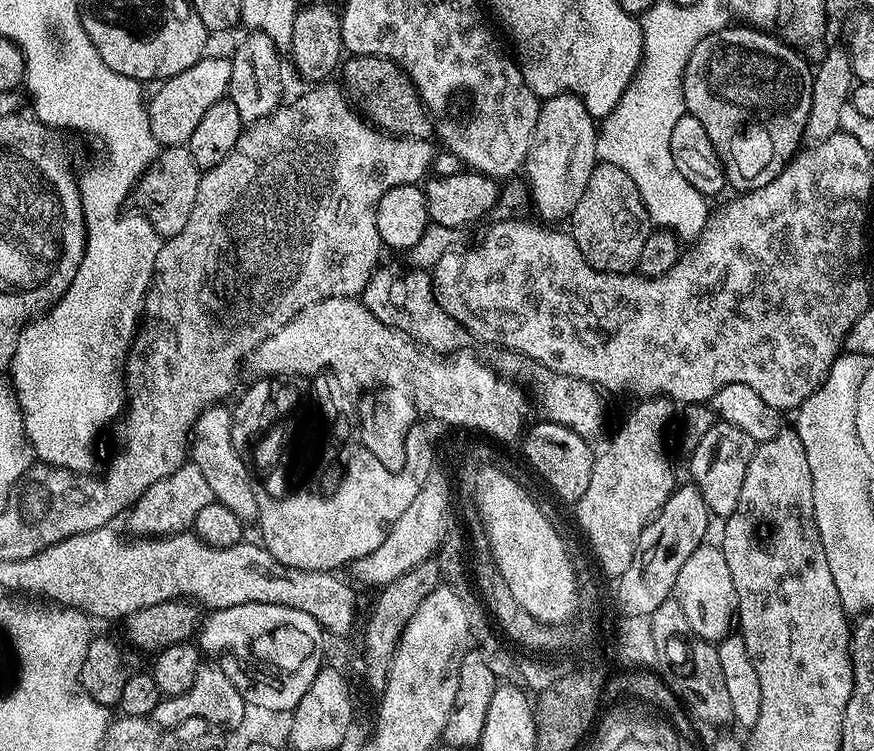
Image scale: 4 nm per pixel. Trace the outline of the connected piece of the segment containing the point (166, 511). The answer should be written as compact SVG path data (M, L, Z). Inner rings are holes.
M185 462L181 468L174 470L166 478L154 482L150 490L146 490L137 498L130 509L128 524L135 535L140 538L154 536L173 536L175 532L187 532L195 525L202 506L213 503L214 497L210 482L206 482L206 474L198 470L198 466Z

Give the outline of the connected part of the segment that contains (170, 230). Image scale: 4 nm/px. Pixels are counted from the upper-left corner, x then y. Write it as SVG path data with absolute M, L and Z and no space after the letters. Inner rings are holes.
M168 146L157 151L156 160L148 166L136 185L135 195L140 195L143 215L154 226L154 230L167 238L178 234L186 222L190 222L190 210L194 210L194 202L198 198L198 186L202 169L196 165L194 158L184 146Z

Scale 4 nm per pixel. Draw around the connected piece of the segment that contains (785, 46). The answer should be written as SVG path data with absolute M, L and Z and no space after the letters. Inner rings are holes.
M752 26L732 27L719 28L694 46L684 71L684 107L687 115L702 122L702 130L706 130L724 166L725 181L741 194L774 181L796 156L804 140L806 118L810 118L814 72L791 43L775 40L772 34Z

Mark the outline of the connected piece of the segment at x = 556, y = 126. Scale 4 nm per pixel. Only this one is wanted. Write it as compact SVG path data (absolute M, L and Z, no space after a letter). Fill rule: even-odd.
M560 92L541 103L536 133L532 136L532 146L522 169L530 185L531 207L536 207L541 221L567 221L574 206L578 206L578 198L582 198L583 192L586 191L586 182L590 182L590 174L594 174L598 163L597 131L597 121L577 96Z

